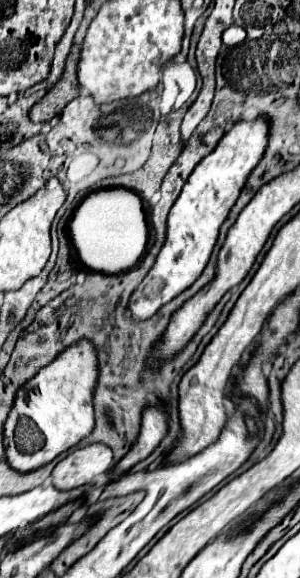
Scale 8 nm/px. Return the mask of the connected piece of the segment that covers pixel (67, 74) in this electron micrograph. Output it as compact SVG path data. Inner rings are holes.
M75 44L67 56L65 70L57 84L47 90L47 94L31 108L31 122L47 122L53 116L57 116L79 92L77 82L77 60L79 60L79 46Z

